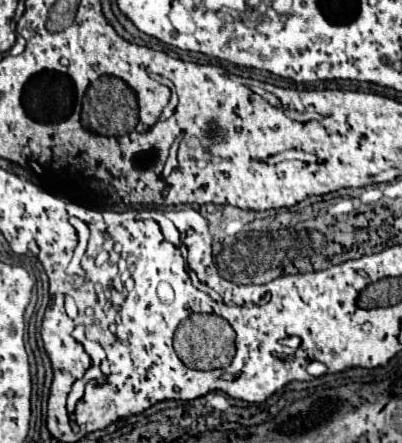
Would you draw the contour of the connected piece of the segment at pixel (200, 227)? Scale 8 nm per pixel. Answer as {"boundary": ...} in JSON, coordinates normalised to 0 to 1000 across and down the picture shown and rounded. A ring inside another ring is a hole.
{"boundary":[[[455,463],[450,474],[425,470],[415,476],[415,490],[428,492],[435,510],[450,521],[450,546],[465,560],[478,555],[478,537],[488,537],[488,528],[517,528],[517,537],[527,537],[512,494],[473,463]],[[470,517],[483,519],[483,528],[473,535],[463,530]]]}

